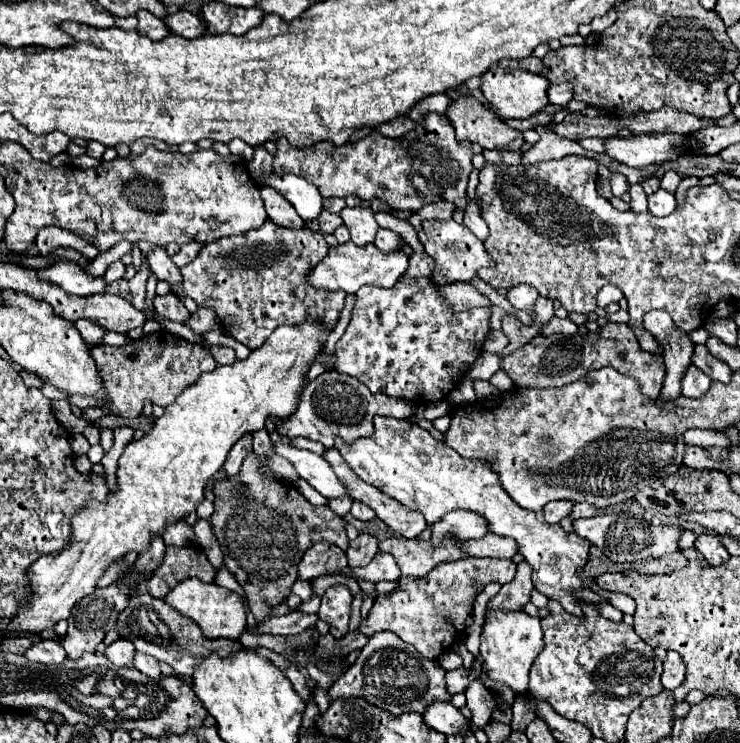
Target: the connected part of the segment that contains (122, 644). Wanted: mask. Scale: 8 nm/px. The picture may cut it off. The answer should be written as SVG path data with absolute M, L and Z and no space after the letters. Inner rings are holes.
M118 638L108 646L108 660L116 666L132 666L130 660L134 658L134 644L126 638Z

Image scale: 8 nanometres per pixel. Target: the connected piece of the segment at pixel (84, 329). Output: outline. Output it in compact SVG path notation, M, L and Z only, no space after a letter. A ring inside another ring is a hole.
M78 320L78 322L74 322L74 326L80 332L82 340L90 346L100 344L102 336L106 334L106 328L98 328L98 324L90 324L90 320Z

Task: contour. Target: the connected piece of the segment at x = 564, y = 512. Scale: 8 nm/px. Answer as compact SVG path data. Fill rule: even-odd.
M554 500L554 502L550 502L550 504L546 504L544 506L544 518L550 522L550 524L556 524L556 522L560 522L562 518L566 518L570 512L572 512L572 502L568 502L568 500Z

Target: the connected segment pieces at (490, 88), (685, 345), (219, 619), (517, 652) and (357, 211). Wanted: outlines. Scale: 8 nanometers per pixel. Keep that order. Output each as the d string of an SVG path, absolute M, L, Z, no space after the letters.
M492 66L482 76L482 92L490 100L492 110L496 110L496 114L502 120L506 120L506 118L526 120L526 118L542 112L550 104L548 86L550 86L550 82L542 74L532 74L526 70L502 70L498 66Z
M648 312L644 316L644 328L658 340L666 364L666 380L660 394L660 400L670 400L680 394L680 380L682 372L690 366L692 358L692 340L688 334L680 332L674 320L666 312Z
M182 580L178 586L172 588L172 592L164 598L166 604L170 604L174 610L178 610L182 616L188 616L190 620L194 620L200 628L202 634L210 640L214 638L238 638L244 628L246 628L246 610L242 604L242 598L218 584L206 584L202 580Z
M490 610L488 614L484 618L484 626L480 634L480 654L484 658L488 678L492 678L494 682L508 684L516 694L522 692L526 694L530 664L544 648L540 618L528 616L524 612L504 612L504 610L494 610L494 612Z
M344 208L340 212L346 228L350 230L350 236L352 236L352 242L358 244L358 246L364 246L364 244L370 244L374 238L376 238L376 232L378 232L378 224L374 220L374 212L370 208Z

